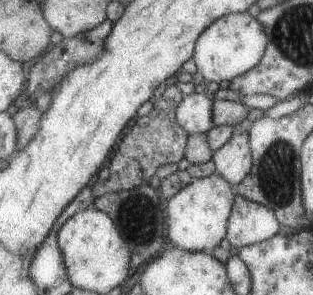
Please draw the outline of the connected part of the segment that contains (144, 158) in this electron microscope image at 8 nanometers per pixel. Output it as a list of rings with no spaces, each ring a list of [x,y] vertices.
[[[176,84],[167,87],[162,96],[153,103],[153,109],[148,115],[138,117],[130,132],[120,141],[118,151],[110,159],[109,178],[97,182],[92,187],[95,198],[108,192],[132,189],[136,185],[149,183],[158,167],[166,163],[180,163],[185,157],[185,147],[189,134],[182,129],[176,119],[176,109],[184,99],[183,93]]]

